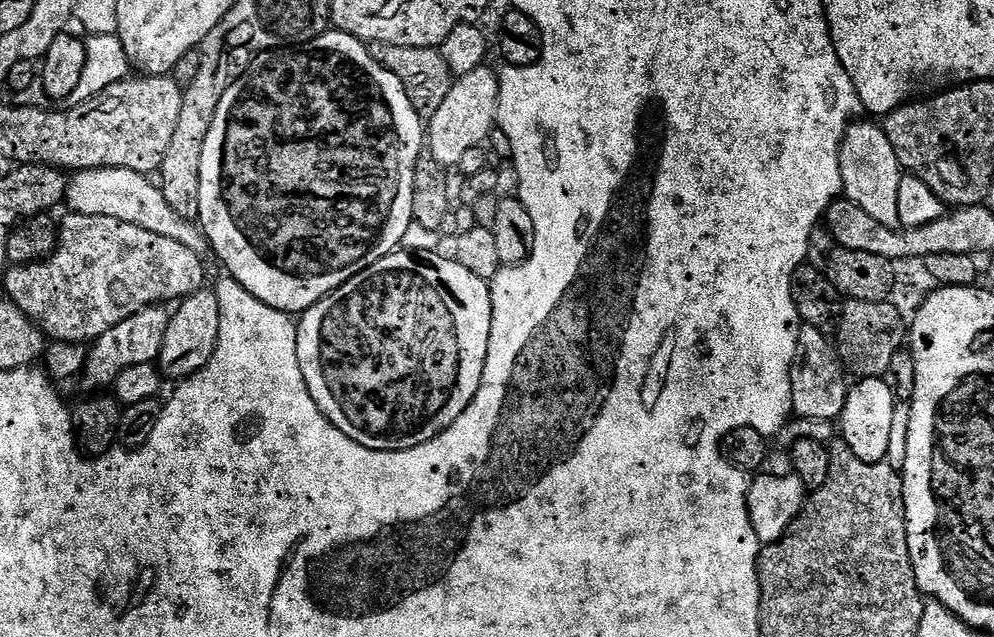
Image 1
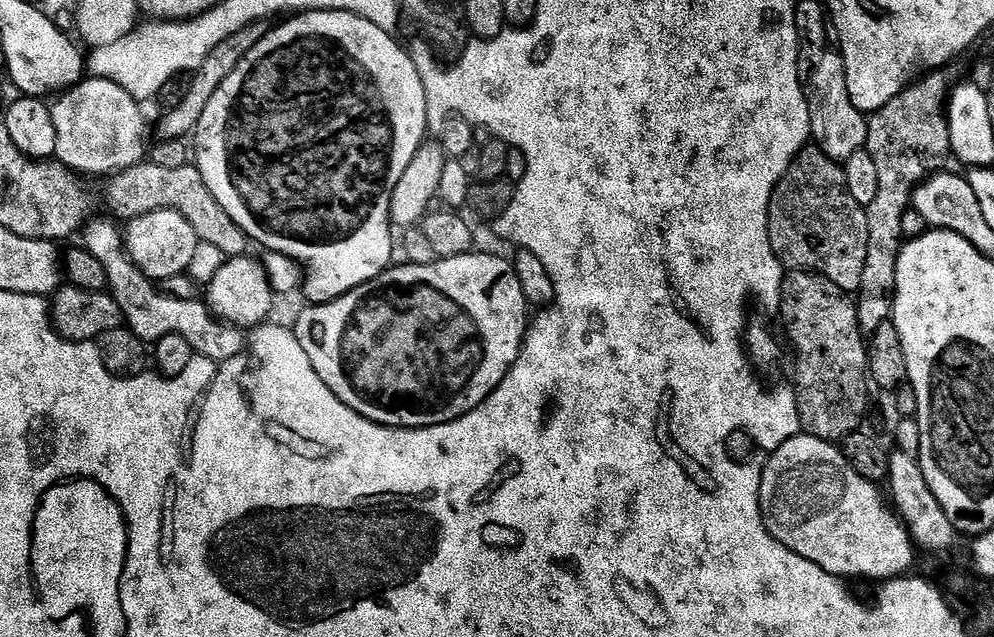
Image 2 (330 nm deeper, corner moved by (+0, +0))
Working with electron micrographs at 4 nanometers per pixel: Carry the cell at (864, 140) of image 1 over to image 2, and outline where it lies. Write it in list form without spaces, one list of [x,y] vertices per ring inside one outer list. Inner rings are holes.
[[[823,3],[816,4],[809,10],[808,16],[804,10],[797,11],[796,25],[800,31],[800,53],[798,54],[798,74],[804,85],[804,94],[808,97],[808,109],[810,110],[810,118],[812,119],[812,140],[815,147],[823,150],[831,160],[837,162],[846,162],[858,151],[861,151],[868,143],[868,116],[865,113],[859,112],[854,106],[854,102],[850,102],[850,90],[846,90],[846,66],[842,58],[842,50],[840,49],[840,39],[838,38],[838,30],[832,25],[832,17],[828,15]]]

